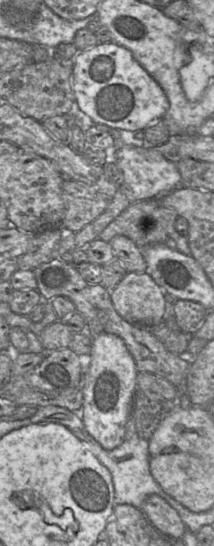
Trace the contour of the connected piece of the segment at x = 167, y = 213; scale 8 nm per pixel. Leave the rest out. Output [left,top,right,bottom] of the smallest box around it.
[99,199,191,255]

